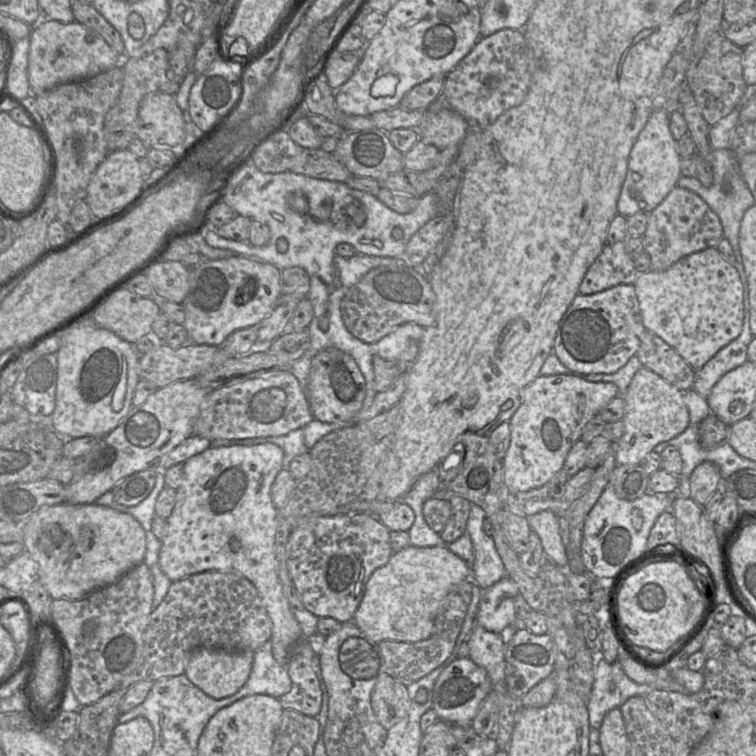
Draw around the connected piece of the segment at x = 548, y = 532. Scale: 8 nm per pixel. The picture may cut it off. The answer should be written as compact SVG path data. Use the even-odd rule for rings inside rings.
M543 510L526 517L530 528L535 531L542 543L545 555L558 566L567 566L569 558L562 542L559 529L559 518L551 510Z

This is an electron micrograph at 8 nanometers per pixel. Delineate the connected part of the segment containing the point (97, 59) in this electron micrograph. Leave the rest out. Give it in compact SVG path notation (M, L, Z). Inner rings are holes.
M42 12L42 19L31 25L29 36L28 81L31 94L39 95L57 85L92 78L121 64L123 57L91 28L73 21L63 24Z

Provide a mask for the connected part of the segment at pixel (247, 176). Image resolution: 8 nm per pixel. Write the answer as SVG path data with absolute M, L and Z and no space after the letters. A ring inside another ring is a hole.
M250 157L235 166L221 183L222 188L225 187L225 189L223 193L220 191L215 202L222 200L238 215L265 223L270 228L271 238L265 246L254 246L248 241L223 238L216 233L215 229L206 229L201 234L207 244L214 248L232 250L239 256L256 256L281 271L291 267L303 268L310 277L310 291L307 299L313 306L314 317L319 317L317 325L322 331L328 329L328 320L324 313L327 313L331 292L340 289L335 287L335 278L339 278L342 287L347 287L350 270L355 270L361 275L366 275L372 270L355 268L357 265L343 266L342 269L341 264L335 265L333 260L338 244L348 243L356 249L357 253L363 255L403 258L410 238L428 221L440 214L439 197L434 191L429 191L420 197L417 207L412 212L401 214L386 206L376 195L351 189L345 182L317 179L293 172L264 173L256 167ZM296 190L303 191L308 198L307 214L295 212L288 203L289 194ZM354 200L359 201L366 212L366 221L361 227L357 227L347 216L346 204ZM395 228L402 230L402 239L393 237ZM280 238L285 238L288 242L288 249L284 253L277 249L276 243Z

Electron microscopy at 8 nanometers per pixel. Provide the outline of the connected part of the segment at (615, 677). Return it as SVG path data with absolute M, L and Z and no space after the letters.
M602 659L596 668L587 704L590 727L599 730L610 710L620 708L631 697L646 696L652 691L653 687L631 680L618 660L608 663Z

